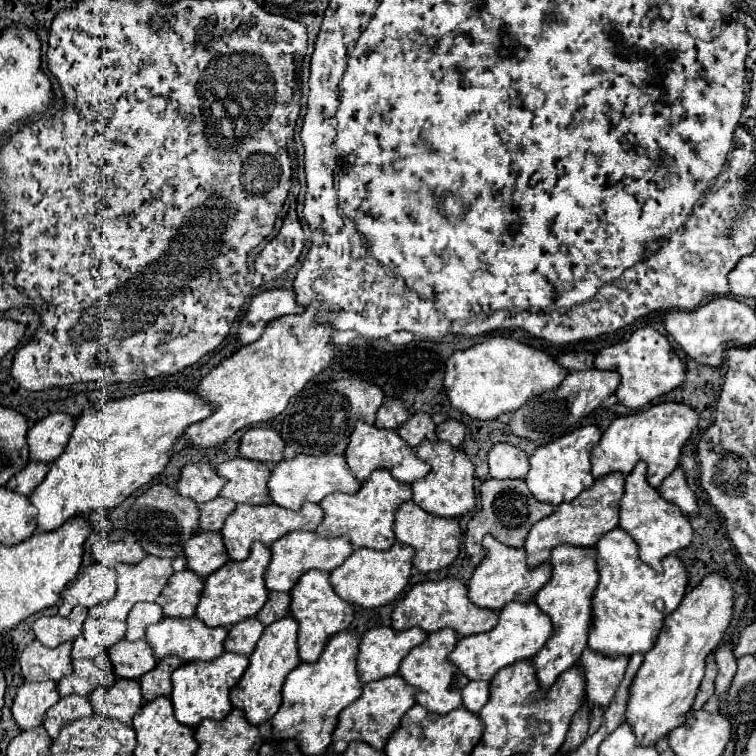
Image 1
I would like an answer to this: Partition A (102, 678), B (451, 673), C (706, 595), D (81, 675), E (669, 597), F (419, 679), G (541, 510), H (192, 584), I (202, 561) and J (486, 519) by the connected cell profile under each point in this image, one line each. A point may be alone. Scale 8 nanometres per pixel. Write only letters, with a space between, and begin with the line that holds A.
A D
B F
C
E
G J
H
I

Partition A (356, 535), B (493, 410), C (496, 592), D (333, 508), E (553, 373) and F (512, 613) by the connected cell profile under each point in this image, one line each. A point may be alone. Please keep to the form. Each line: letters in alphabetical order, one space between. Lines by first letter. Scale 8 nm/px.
A D
B E
C
F

